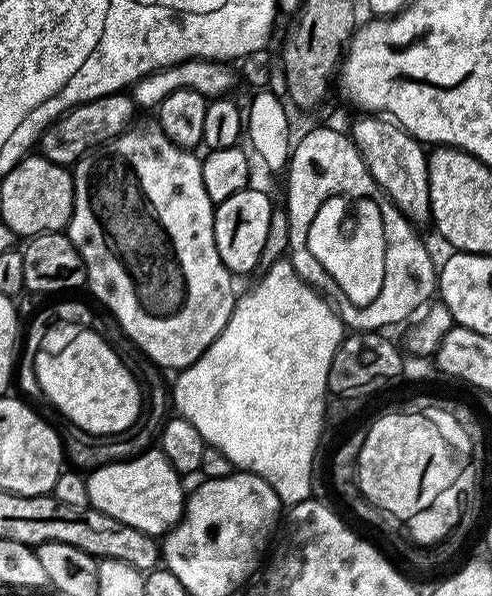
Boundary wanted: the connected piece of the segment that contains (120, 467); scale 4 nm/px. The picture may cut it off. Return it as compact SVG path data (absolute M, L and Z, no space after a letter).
M149 448L134 458L124 462L112 462L109 466L99 466L87 475L88 500L93 510L106 512L106 516L114 516L114 520L122 520L122 524L130 524L130 528L138 528L138 532L146 532L153 536L163 536L173 530L184 515L186 489L182 483L182 475L170 464L170 460L158 448Z

